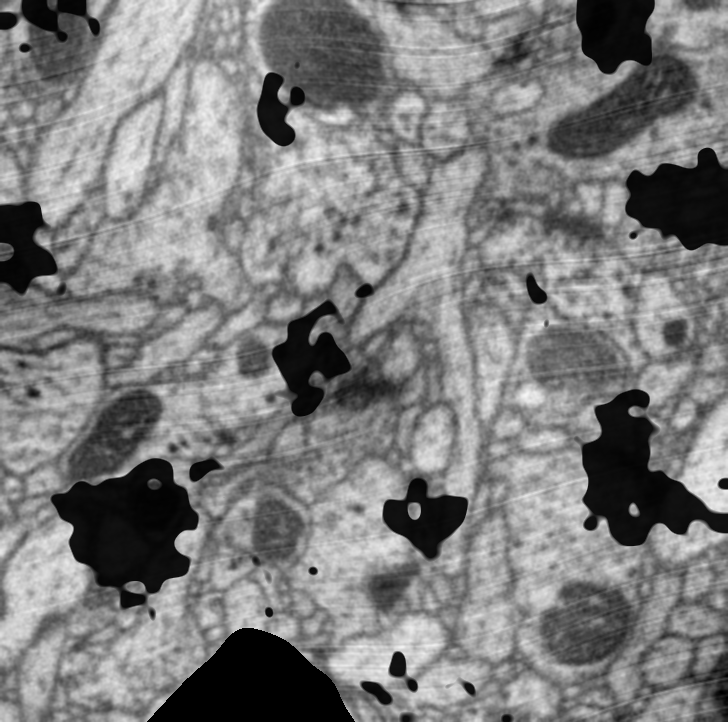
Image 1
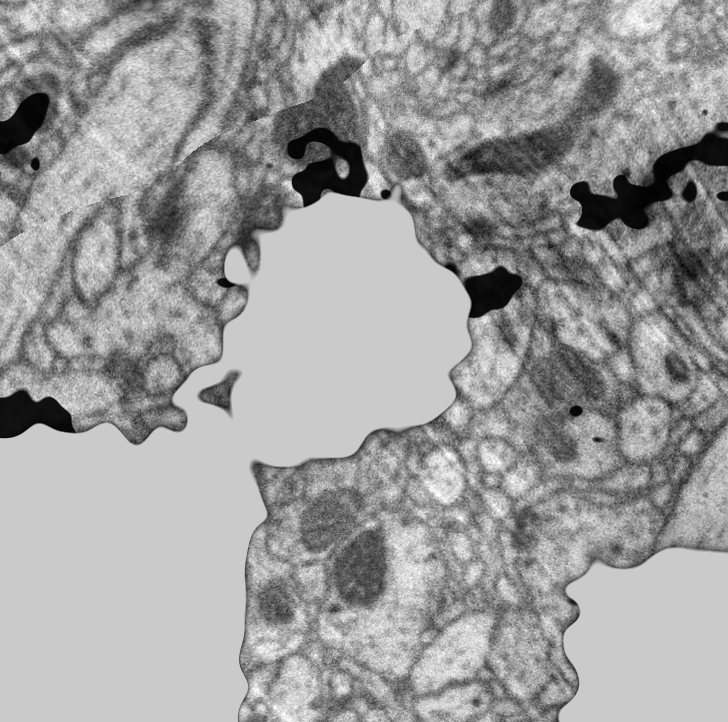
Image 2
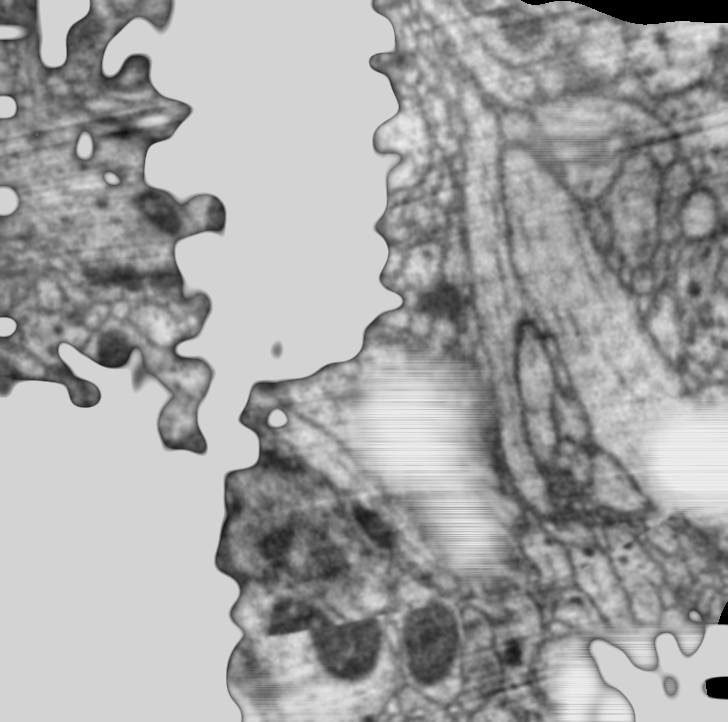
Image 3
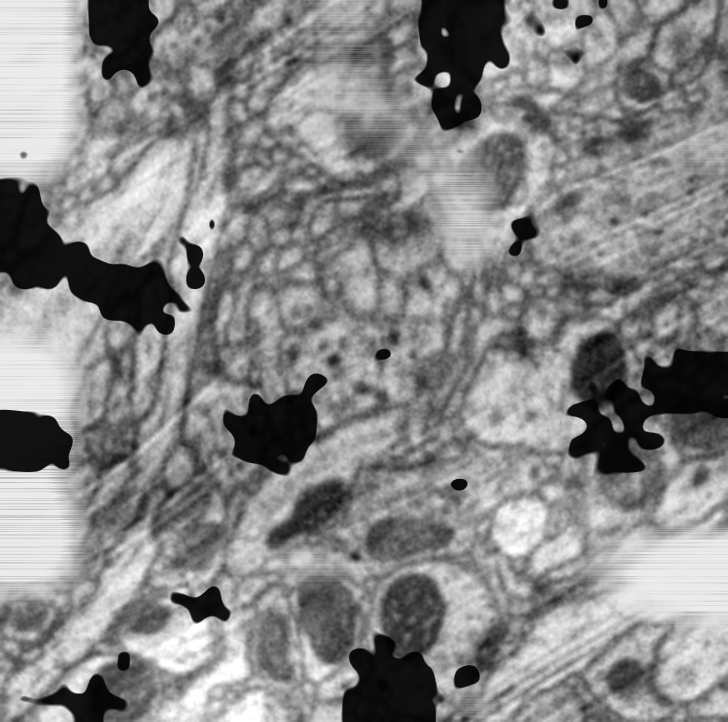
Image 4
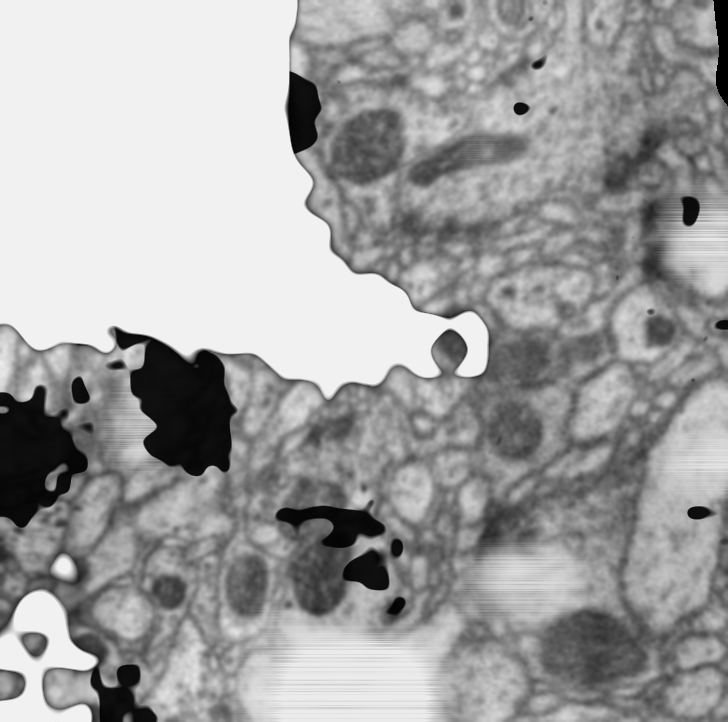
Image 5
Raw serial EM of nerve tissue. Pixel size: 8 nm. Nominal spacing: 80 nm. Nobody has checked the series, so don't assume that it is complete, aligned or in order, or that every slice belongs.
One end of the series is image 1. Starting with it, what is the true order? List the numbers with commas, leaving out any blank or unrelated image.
1, 2, 5, 3, 4

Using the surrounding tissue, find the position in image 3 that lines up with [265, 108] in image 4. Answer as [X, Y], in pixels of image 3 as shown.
[440, 145]

